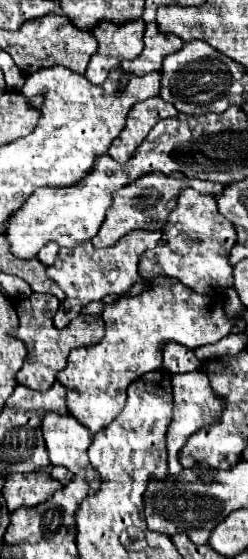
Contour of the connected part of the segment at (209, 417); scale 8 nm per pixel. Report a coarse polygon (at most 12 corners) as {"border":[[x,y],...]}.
{"border":[[206,372],[172,374],[168,474],[194,432],[218,420],[222,400]]}

